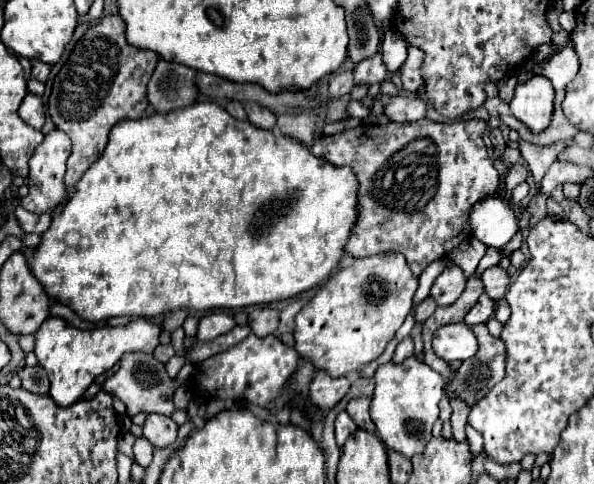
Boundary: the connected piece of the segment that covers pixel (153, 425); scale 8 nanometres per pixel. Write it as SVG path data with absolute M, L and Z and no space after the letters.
M149 415L145 425L143 425L143 437L153 445L153 447L169 447L177 439L177 425L171 417L165 415Z

